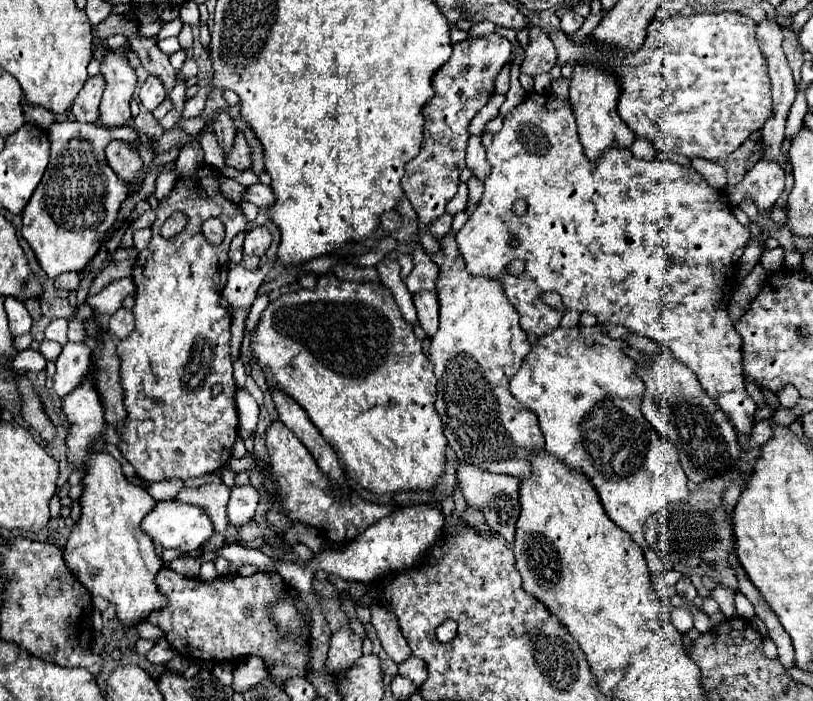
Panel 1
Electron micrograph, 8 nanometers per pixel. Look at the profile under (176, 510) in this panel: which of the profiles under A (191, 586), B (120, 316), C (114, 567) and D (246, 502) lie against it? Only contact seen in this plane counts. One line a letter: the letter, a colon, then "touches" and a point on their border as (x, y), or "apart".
A: apart
B: apart
C: touches (143, 530)
D: apart

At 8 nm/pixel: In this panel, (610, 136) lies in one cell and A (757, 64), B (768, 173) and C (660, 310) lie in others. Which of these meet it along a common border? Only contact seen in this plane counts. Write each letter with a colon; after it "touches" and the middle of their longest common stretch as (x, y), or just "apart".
A: touches (617, 98)
B: apart
C: touches (581, 142)

